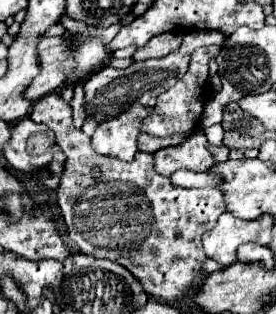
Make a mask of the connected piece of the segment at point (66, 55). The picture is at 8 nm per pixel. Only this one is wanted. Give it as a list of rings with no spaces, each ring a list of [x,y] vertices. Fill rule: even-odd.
[[[43,37],[39,41],[39,75],[31,81],[23,97],[37,101],[39,97],[55,91],[59,85],[69,79],[73,69],[73,55],[71,45],[67,45],[59,37]]]

